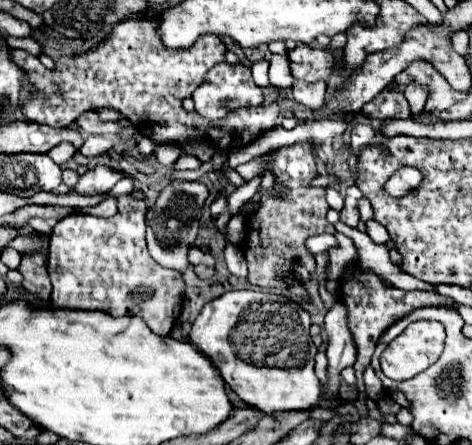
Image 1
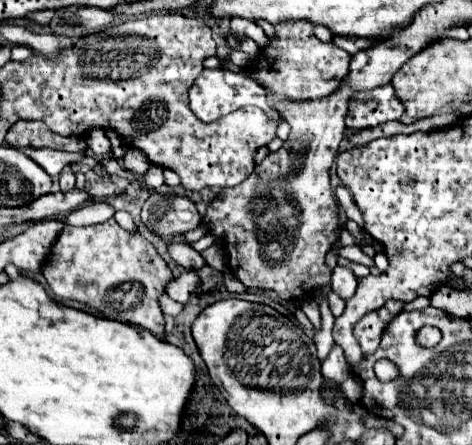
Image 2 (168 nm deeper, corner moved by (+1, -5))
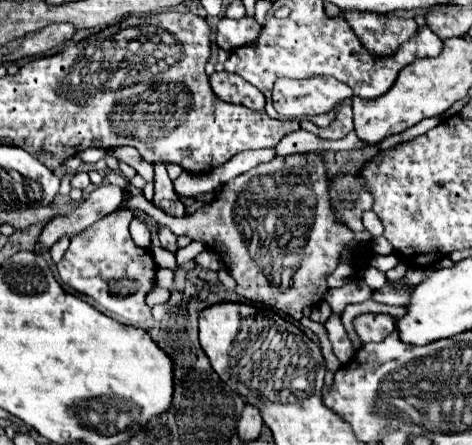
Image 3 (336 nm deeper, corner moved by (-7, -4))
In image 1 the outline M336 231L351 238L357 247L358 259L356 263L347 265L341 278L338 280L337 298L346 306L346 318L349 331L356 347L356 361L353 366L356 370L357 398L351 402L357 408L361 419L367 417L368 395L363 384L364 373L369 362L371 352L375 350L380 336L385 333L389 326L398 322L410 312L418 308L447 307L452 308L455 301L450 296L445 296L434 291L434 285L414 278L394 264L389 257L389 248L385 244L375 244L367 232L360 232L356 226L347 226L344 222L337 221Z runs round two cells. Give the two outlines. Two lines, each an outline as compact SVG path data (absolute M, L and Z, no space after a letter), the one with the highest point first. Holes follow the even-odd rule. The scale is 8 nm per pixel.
M337 221L336 231L351 238L357 247L358 259L356 264L361 268L371 269L382 277L387 283L405 291L426 290L434 291L434 285L414 278L394 264L389 257L389 248L385 244L375 244L367 232L360 232L356 226L347 226L344 222Z
M356 263L347 265L345 271L343 271L341 278L338 280L337 295L337 298L346 306L347 325L356 347L356 361L353 368L356 370L356 387L359 390L359 394L351 402L357 408L361 419L363 419L363 417L368 415L368 395L365 391L365 384L363 384L363 372L368 368L369 356L375 350L380 336L389 329L389 326L395 324L395 322L398 322L399 319L407 316L410 312L414 312L415 309L426 307L452 308L455 301L450 296L439 294L436 291L405 291L394 288L373 270L361 268Z

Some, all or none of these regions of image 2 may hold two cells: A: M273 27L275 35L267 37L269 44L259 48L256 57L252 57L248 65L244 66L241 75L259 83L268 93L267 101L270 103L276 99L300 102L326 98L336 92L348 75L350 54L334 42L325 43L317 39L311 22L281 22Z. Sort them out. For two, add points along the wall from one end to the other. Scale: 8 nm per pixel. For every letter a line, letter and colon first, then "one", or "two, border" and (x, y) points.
A: one

